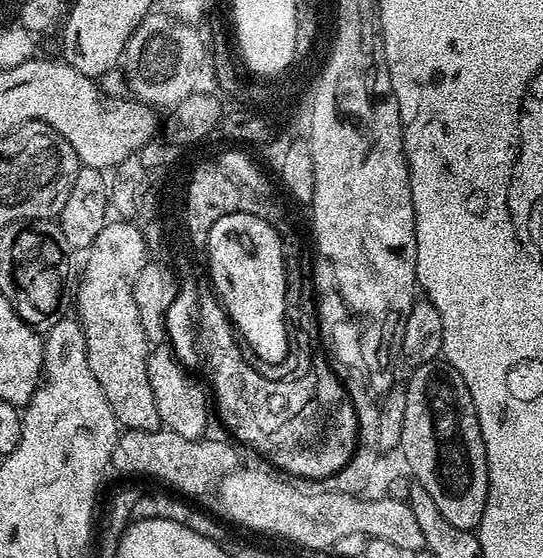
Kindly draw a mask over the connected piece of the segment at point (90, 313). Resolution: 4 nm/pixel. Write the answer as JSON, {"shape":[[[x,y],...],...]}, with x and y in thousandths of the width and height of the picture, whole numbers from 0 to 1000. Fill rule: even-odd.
{"shape":[[[201,396],[192,401],[188,418],[158,446],[162,466],[155,471],[155,495],[147,500],[147,516],[136,522],[136,557],[155,591],[158,633],[180,690],[195,704],[203,726],[214,742],[214,756],[223,767],[239,772],[293,772],[298,760],[291,747],[291,724],[284,720],[284,703],[276,697],[276,676],[269,668],[276,616],[269,597],[262,597],[262,575],[254,575],[254,547],[247,547],[247,504],[262,489],[265,459],[265,421],[243,396]]]}

